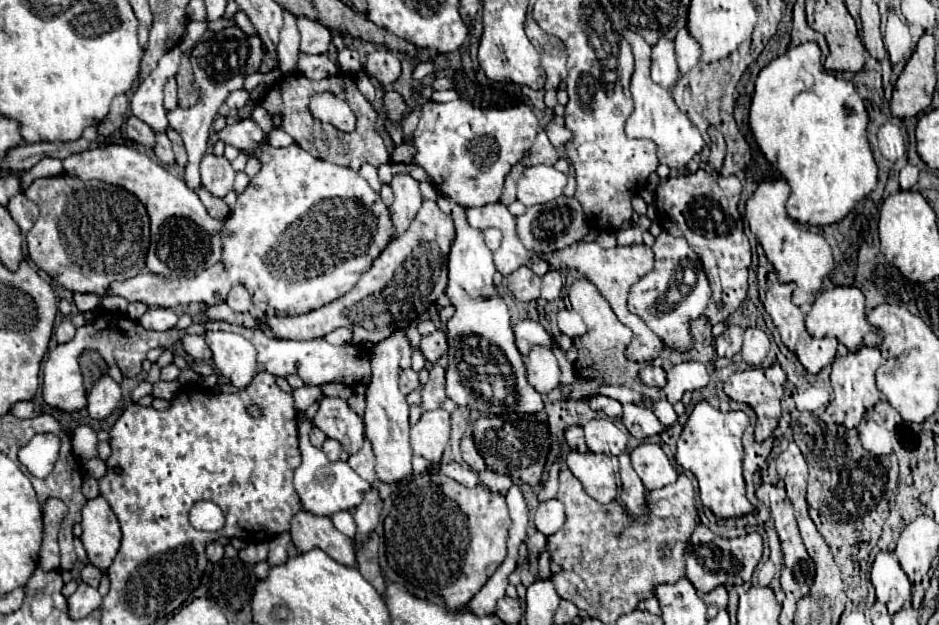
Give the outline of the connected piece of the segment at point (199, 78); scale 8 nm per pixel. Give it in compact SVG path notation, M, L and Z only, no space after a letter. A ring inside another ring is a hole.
M227 26L221 32L217 32L213 38L209 38L207 42L197 44L191 50L189 58L191 58L191 64L193 64L195 82L201 88L199 100L193 108L175 108L175 110L167 112L167 120L169 120L169 126L181 134L187 156L189 156L189 162L183 170L183 180L185 180L187 188L197 190L201 186L199 160L205 154L207 140L209 140L211 126L213 126L213 120L217 116L217 110L225 102L229 92L239 90L243 86L245 76L259 70L259 64L261 64L261 58L263 58L263 42L259 40L259 36L255 36L255 38L245 36L243 30L239 30L237 26Z

